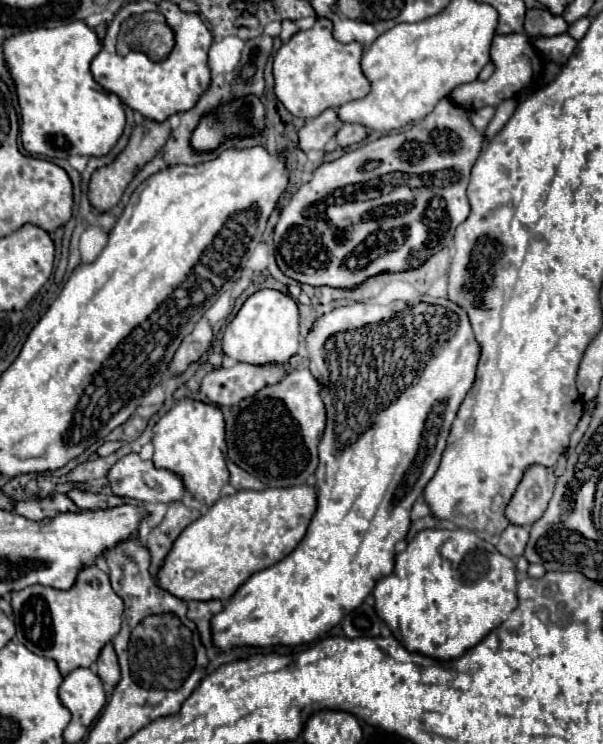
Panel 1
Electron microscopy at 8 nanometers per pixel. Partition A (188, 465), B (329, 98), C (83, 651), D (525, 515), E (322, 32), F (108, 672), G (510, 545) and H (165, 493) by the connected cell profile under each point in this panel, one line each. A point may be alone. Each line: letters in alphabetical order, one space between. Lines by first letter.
A
B E
C
D
F
G
H

